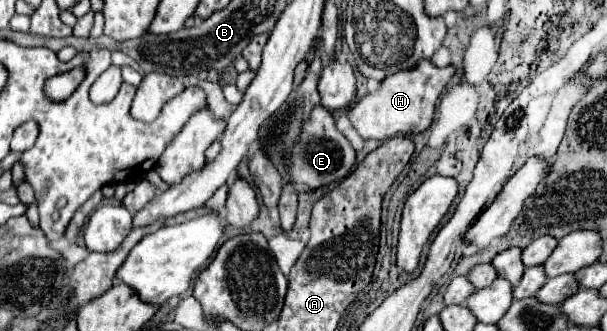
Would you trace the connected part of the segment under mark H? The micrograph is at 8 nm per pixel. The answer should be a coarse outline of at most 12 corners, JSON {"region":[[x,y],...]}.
{"region":[[421,60],[351,104],[365,140],[425,132],[455,68]]}

